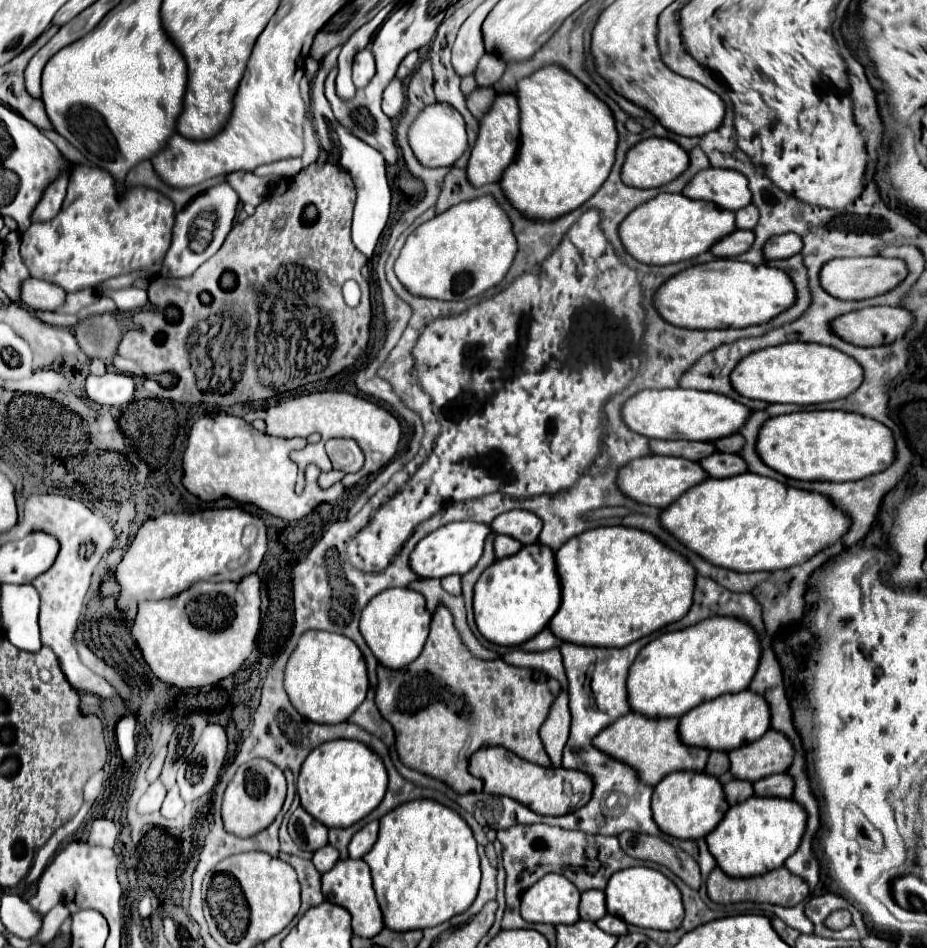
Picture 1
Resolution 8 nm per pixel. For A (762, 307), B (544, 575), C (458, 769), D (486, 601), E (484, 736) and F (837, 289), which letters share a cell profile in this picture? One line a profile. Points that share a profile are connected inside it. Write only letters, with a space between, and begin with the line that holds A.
A
B D
C E
F

